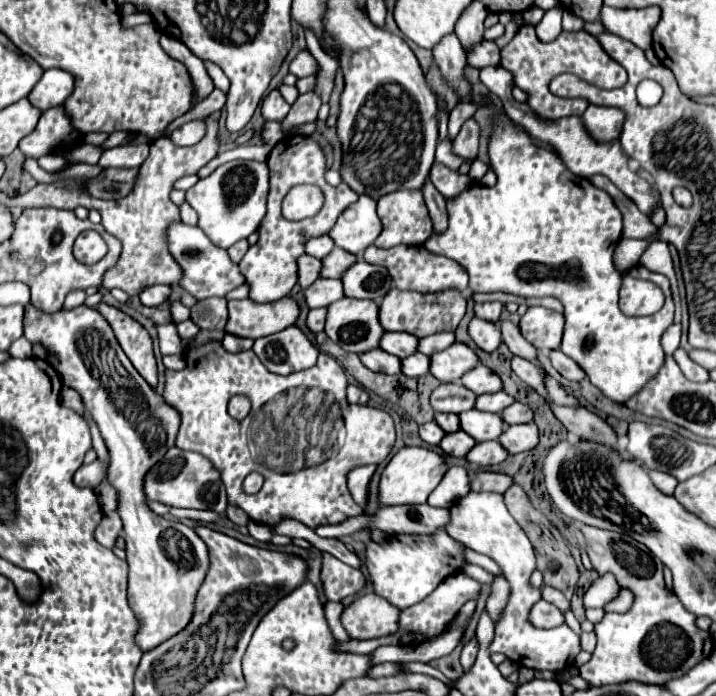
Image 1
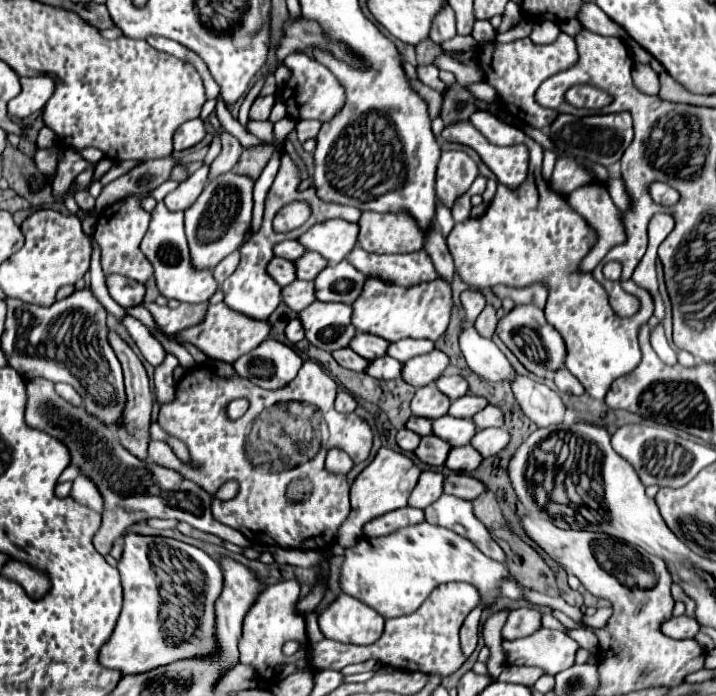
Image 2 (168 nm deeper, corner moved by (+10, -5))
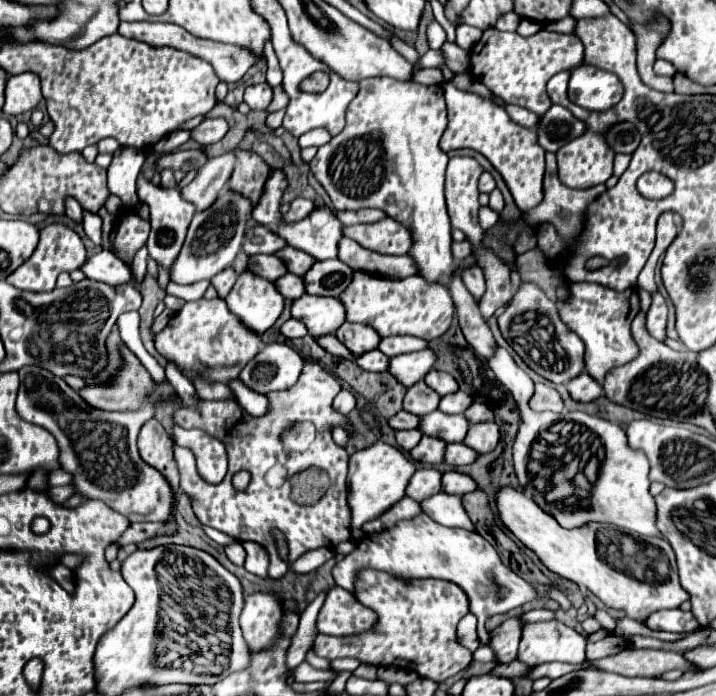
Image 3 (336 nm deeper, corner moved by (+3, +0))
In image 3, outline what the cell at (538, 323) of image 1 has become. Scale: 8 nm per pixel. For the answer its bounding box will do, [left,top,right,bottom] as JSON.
[497,282,585,384]

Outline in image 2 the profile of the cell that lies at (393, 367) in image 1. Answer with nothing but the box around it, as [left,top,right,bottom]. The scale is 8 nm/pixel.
[332,347,368,371]

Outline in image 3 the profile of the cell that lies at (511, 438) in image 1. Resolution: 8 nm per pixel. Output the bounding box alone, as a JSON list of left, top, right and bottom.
[463,422,501,454]

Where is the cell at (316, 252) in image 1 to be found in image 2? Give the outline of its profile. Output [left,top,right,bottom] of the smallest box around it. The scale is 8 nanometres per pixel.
[274,241,306,261]

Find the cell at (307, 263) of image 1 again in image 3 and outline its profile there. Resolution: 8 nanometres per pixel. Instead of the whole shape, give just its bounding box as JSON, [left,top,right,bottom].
[247,254,287,282]

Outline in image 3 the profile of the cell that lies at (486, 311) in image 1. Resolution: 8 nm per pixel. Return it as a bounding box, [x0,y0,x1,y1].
[463,266,485,300]

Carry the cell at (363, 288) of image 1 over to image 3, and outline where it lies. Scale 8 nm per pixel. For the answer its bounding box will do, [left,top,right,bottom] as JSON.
[303,260,353,296]

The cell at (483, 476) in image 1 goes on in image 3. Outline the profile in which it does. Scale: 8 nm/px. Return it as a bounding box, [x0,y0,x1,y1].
[443,470,477,496]

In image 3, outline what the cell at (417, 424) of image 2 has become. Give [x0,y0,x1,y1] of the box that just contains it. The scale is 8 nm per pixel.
[389,410,421,430]

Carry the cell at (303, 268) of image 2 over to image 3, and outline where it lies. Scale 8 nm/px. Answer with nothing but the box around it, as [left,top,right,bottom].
[277,246,315,276]

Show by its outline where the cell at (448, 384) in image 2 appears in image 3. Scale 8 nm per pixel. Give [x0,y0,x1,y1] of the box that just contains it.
[425,370,459,396]

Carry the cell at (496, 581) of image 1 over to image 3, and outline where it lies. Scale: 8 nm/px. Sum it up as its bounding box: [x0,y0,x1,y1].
[473,646,497,664]

